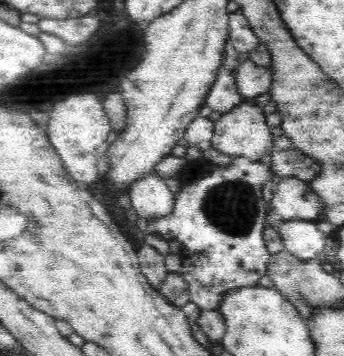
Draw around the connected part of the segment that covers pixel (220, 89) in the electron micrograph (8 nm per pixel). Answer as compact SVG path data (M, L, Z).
M227 49L222 56L222 64L220 64L220 70L216 74L216 81L206 97L207 105L224 114L232 108L236 108L242 100L242 96L238 93L238 87L236 87L236 78L234 73L241 65L238 62L238 53Z

